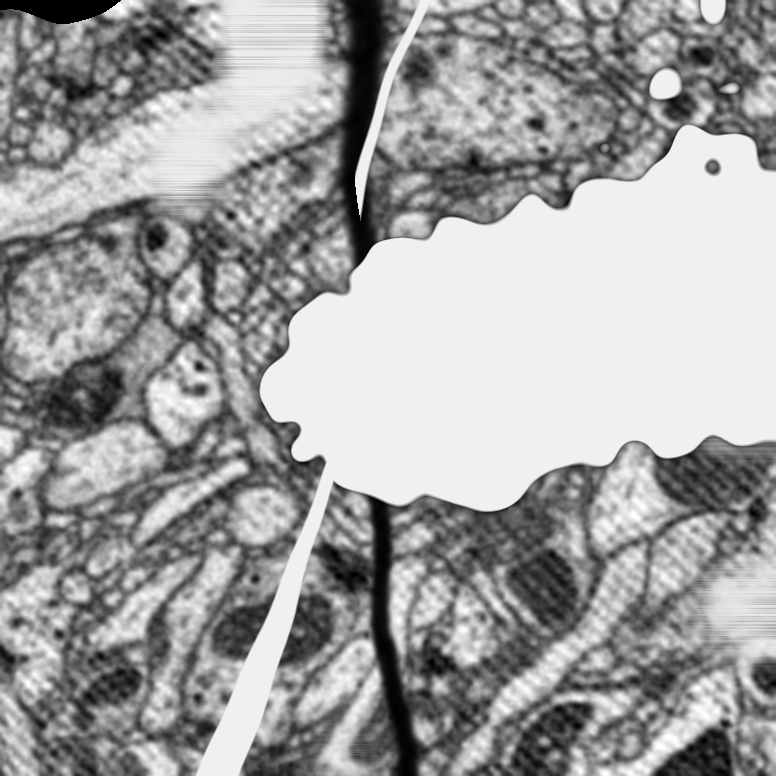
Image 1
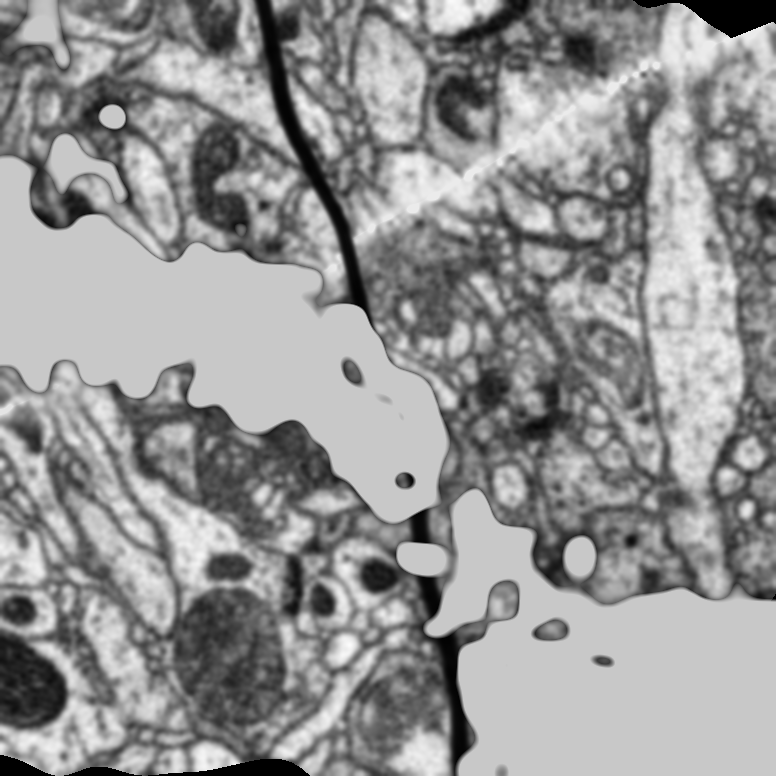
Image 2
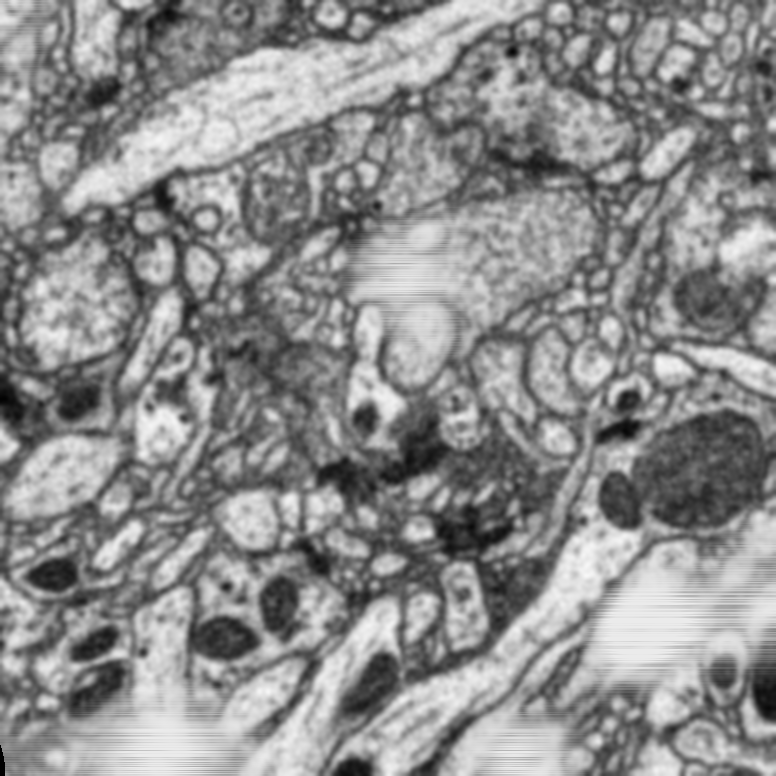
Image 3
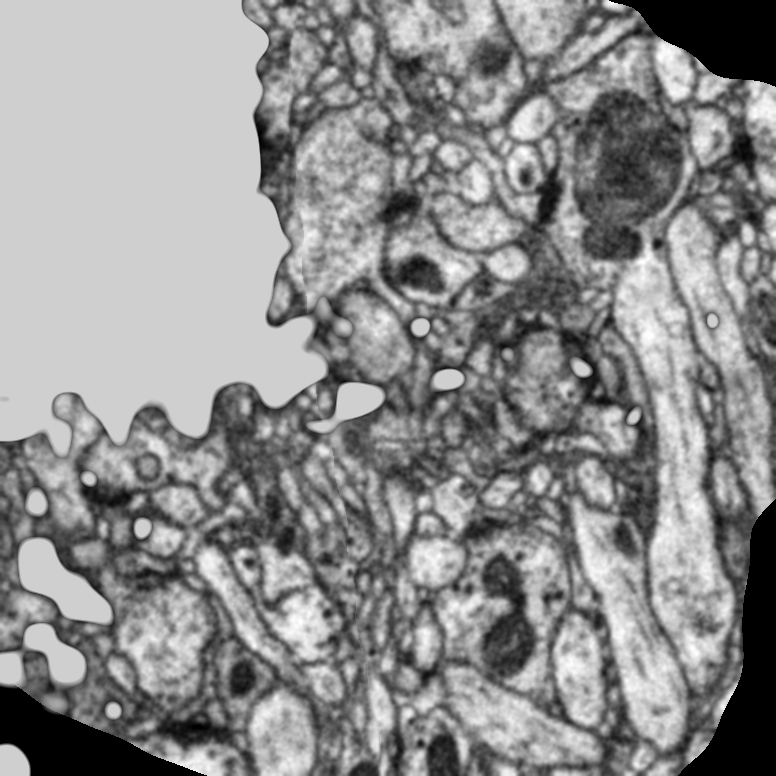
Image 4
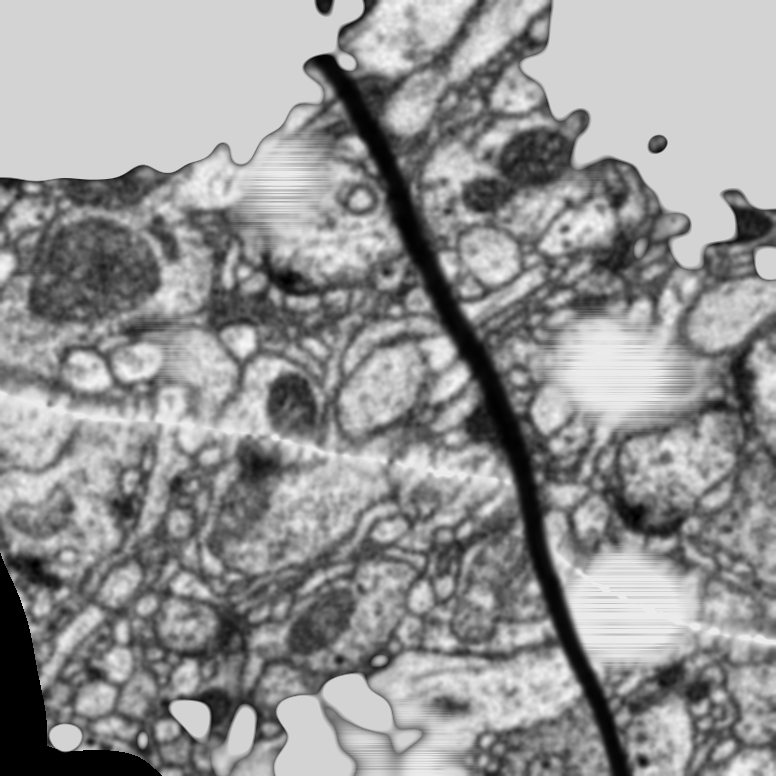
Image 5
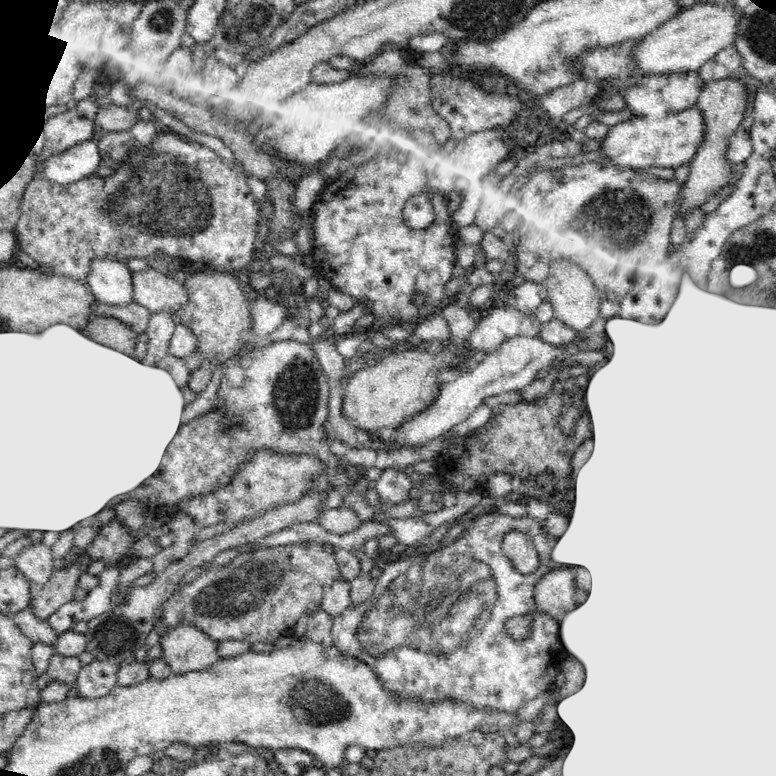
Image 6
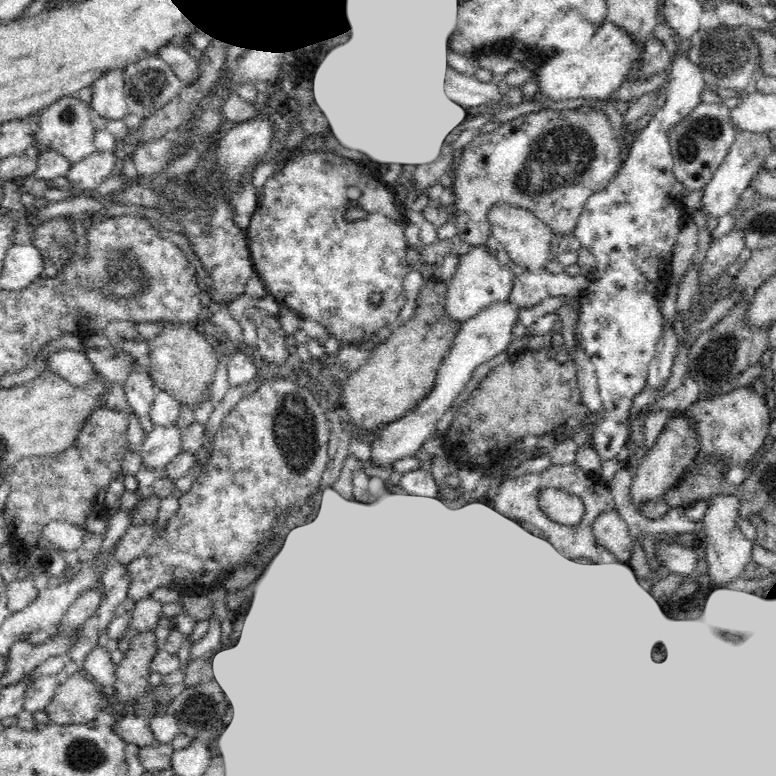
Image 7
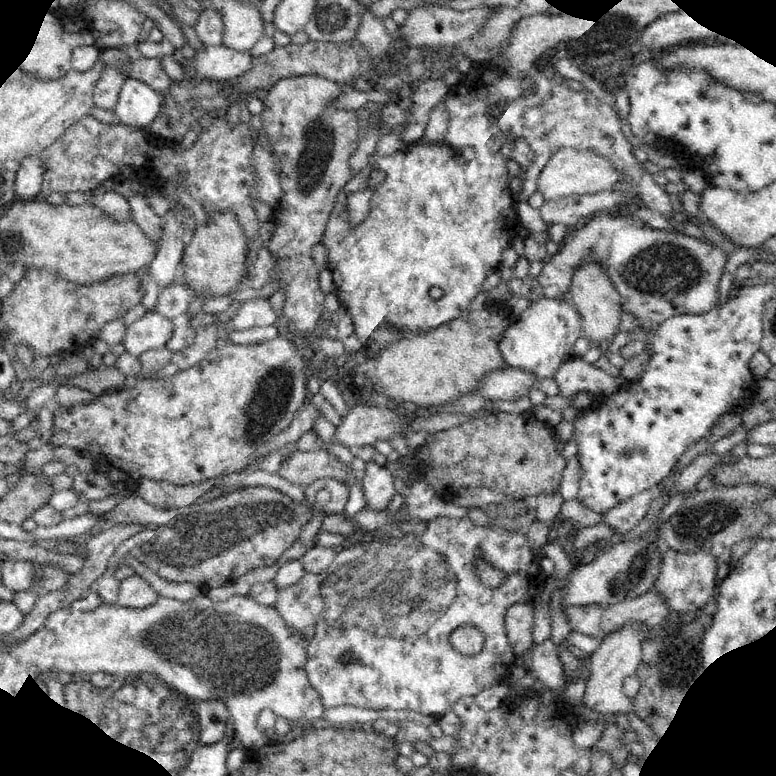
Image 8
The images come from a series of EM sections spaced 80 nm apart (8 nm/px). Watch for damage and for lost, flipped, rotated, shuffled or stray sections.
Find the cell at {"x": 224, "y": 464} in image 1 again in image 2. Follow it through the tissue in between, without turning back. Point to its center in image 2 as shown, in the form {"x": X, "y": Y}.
{"x": 315, "y": 118}

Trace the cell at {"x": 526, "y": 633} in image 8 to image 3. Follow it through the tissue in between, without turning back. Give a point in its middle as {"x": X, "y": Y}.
{"x": 198, "y": 269}

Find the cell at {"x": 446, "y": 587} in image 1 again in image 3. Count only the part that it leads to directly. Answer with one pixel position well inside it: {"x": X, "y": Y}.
{"x": 419, "y": 610}

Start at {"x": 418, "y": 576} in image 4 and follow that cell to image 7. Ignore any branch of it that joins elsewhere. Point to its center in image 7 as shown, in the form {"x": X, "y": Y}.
{"x": 528, "y": 240}

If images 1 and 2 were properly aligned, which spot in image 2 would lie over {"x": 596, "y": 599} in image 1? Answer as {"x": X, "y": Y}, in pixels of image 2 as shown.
{"x": 135, "y": 497}

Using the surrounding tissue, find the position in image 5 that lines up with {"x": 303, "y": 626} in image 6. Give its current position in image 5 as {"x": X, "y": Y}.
{"x": 396, "y": 637}

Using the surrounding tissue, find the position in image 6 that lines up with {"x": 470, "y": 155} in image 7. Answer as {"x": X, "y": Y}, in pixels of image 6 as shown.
{"x": 528, "y": 191}

